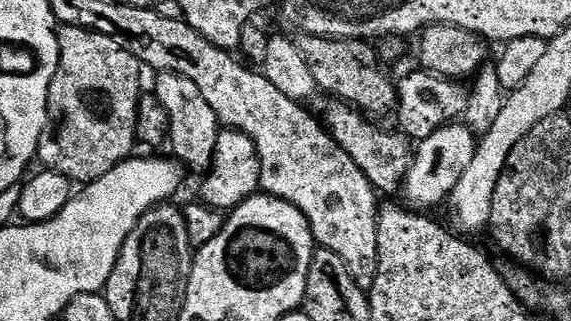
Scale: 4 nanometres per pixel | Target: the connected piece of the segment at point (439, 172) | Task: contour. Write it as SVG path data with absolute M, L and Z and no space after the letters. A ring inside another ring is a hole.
M459 121L442 127L437 133L433 133L433 137L422 140L414 152L411 167L403 181L402 198L407 198L406 202L415 209L435 207L438 203L446 204L450 200L451 190L457 185L457 181L461 181L461 173L465 173L469 161L473 161L476 146L477 136Z

